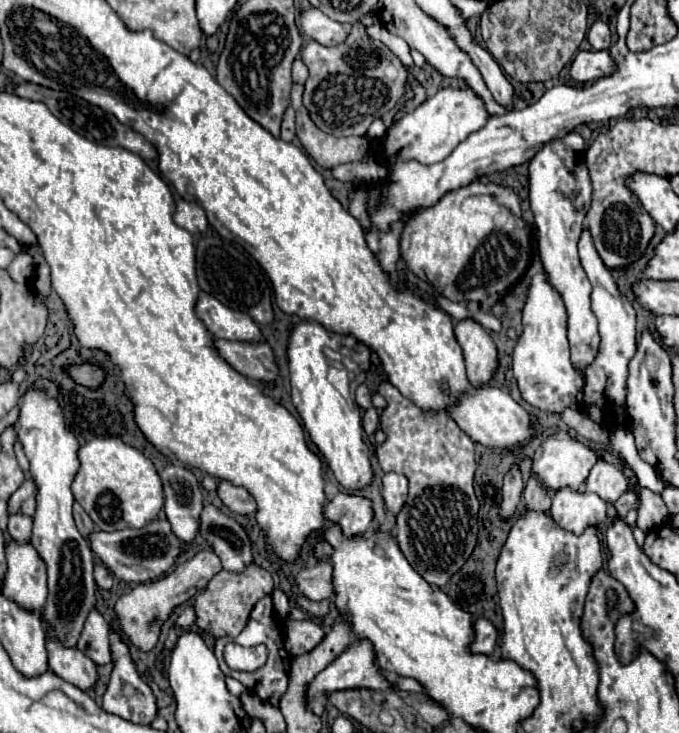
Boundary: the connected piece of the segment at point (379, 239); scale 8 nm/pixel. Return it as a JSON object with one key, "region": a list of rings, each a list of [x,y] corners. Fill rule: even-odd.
{"region":[[[402,215],[396,223],[390,225],[388,231],[380,231],[380,229],[368,229],[366,231],[366,243],[368,243],[368,247],[380,259],[384,271],[390,273],[392,281],[398,279],[398,275],[396,275],[396,261],[400,257],[398,241],[400,241],[400,233],[402,233],[402,227],[404,227],[406,219],[408,219],[408,215]]]}

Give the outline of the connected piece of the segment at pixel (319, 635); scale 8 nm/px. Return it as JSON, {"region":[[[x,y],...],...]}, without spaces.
{"region":[[[290,621],[284,645],[290,655],[304,655],[310,653],[324,639],[324,635],[324,629],[314,621]]]}

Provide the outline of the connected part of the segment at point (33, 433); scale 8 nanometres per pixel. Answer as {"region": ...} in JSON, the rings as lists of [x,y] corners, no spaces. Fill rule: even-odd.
{"region":[[[40,377],[26,391],[20,405],[20,443],[30,461],[30,473],[38,483],[36,515],[32,529],[32,545],[46,561],[48,567],[48,601],[42,611],[42,621],[52,627],[52,635],[60,637],[64,645],[76,647],[86,615],[96,605],[96,581],[94,581],[94,561],[86,539],[80,535],[72,505],[72,481],[78,473],[78,439],[66,427],[66,415],[60,403],[62,387],[50,377]]]}

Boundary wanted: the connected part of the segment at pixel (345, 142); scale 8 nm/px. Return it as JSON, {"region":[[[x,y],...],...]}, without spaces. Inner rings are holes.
{"region":[[[292,83],[292,109],[296,111],[296,135],[302,141],[304,149],[316,159],[320,167],[332,169],[334,165],[358,161],[368,151],[366,137],[332,137],[320,131],[308,115],[308,109],[302,103],[304,85]]]}

